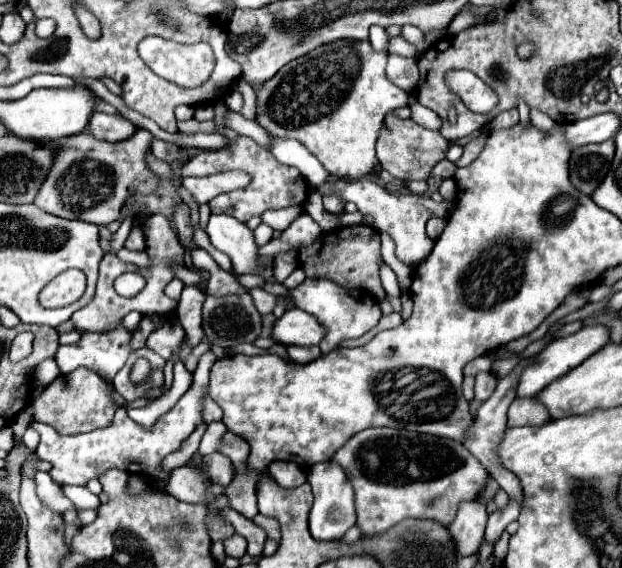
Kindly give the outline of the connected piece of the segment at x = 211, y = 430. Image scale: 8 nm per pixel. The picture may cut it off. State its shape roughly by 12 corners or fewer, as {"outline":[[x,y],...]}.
{"outline":[[223,421],[209,423],[199,453],[219,451],[229,429]]}

